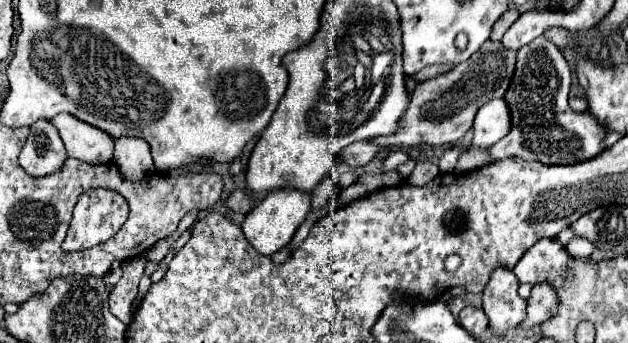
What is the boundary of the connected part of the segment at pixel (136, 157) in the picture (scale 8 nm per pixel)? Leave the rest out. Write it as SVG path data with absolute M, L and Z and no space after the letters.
M119 137L115 141L113 163L119 167L123 177L131 181L143 179L155 169L147 141L135 137Z

